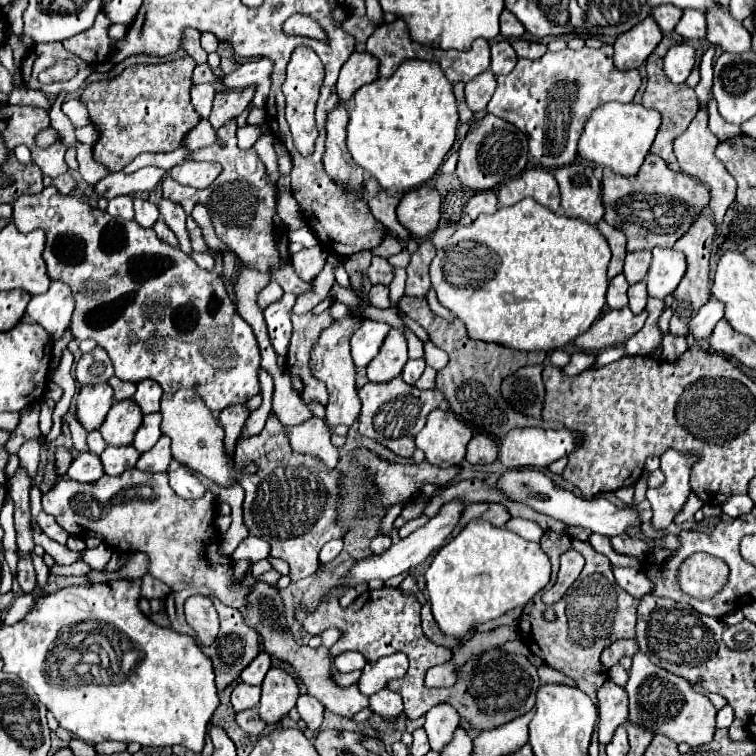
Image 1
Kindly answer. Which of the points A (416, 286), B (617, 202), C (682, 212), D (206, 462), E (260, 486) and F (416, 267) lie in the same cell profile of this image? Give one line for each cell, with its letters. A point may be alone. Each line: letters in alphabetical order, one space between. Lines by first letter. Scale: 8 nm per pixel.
A F
B C
D
E

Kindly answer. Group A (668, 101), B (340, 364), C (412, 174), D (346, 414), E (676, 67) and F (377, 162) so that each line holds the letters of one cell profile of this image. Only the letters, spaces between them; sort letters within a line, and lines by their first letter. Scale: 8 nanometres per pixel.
A
B D
C F
E

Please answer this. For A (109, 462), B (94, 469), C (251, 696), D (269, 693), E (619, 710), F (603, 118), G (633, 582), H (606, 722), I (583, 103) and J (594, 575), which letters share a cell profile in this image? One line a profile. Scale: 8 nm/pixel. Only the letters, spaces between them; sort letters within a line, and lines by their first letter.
A
B
C
D
E H
F
G
I
J

